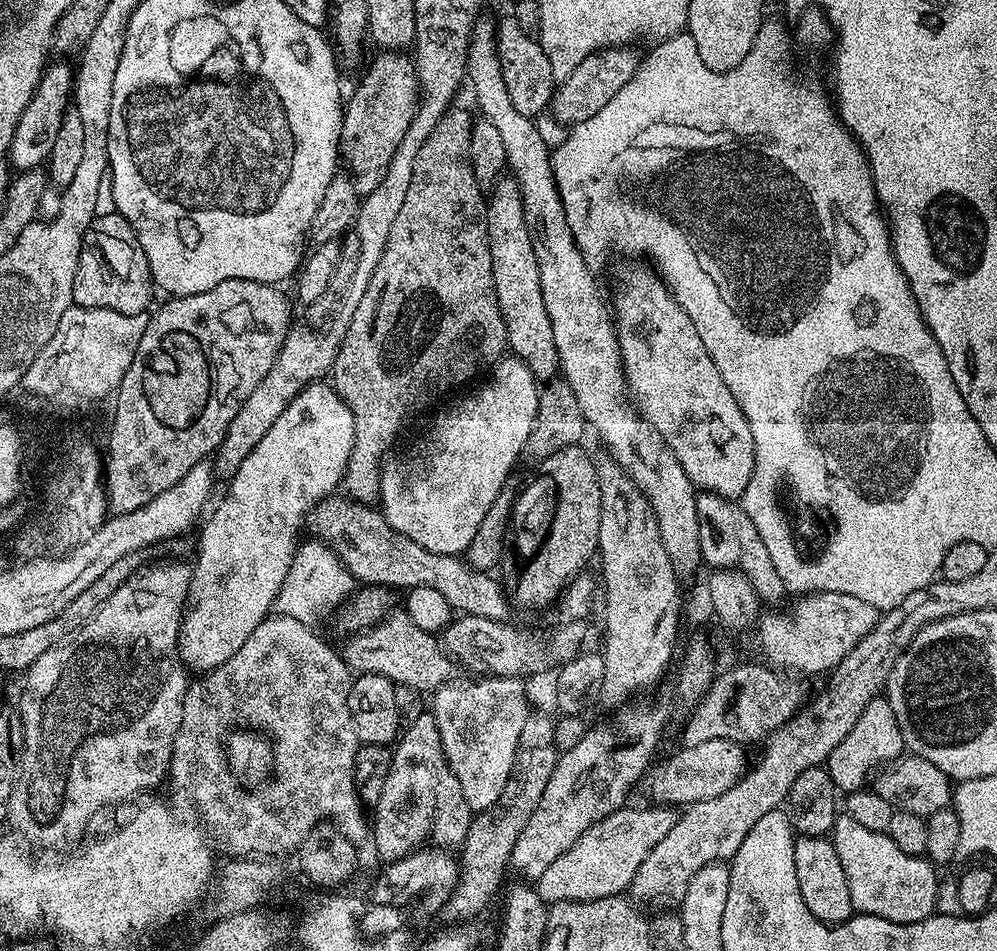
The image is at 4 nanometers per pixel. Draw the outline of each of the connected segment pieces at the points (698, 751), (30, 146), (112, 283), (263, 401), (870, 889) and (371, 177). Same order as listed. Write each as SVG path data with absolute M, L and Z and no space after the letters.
M729 740L698 742L698 746L681 747L679 751L660 765L657 763L649 767L644 773L642 787L652 799L649 801L660 806L687 806L694 802L706 802L706 798L718 798L718 794L733 788L746 771L745 749Z
M49 63L40 73L38 86L26 110L22 110L22 118L18 118L18 126L14 130L14 138L8 147L6 159L13 169L20 172L41 167L47 161L50 150L54 147L54 138L62 126L62 118L70 111L70 105L73 103L74 68L71 63L60 63L64 64Z
M119 212L97 215L86 230L80 247L78 270L74 274L72 302L78 308L105 308L118 310L118 314L148 312L154 285L150 274L150 262L138 242L136 232Z
M289 327L286 338L282 342L282 350L278 358L274 358L274 366L270 366L266 378L254 386L254 394L242 402L238 414L234 414L234 422L230 422L228 433L220 443L219 448L214 453L214 468L217 473L220 472L224 478L230 478L246 462L246 454L262 442L266 435L266 430L278 422L282 410L294 402L297 394L307 388L310 384L315 384L321 378L327 377L332 371L336 355L340 349L342 340L339 335L332 332L315 332L312 328Z
M843 814L837 815L830 839L846 873L850 902L859 915L886 918L886 922L895 924L913 924L937 911L936 896L941 881L936 880L938 868L931 860L903 853L887 834L866 830L854 818Z
M384 50L380 57L364 72L364 77L356 84L352 97L347 97L344 108L344 120L340 123L340 155L343 163L348 163L347 175L352 177L356 191L361 197L368 196L378 182L382 182L382 174L390 166L390 158L394 158L394 150L402 143L406 130L410 130L410 122L416 113L416 103L420 100L420 81L416 79L416 65L396 50Z

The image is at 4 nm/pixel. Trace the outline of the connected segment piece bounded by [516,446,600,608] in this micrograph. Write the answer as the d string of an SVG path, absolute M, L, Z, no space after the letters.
M583 447L563 448L558 454L550 454L542 462L543 475L549 476L556 487L556 509L546 542L536 551L535 556L527 561L524 573L516 580L516 600L524 608L548 608L557 603L558 593L576 576L585 571L588 563L593 563L600 543L598 542L598 522L600 521L600 491L596 461L583 452Z

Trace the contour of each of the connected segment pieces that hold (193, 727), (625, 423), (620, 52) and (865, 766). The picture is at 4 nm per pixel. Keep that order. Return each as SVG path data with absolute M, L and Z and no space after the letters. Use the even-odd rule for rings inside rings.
M269 614L257 626L254 634L250 634L250 638L246 638L246 642L242 642L242 646L238 649L238 654L234 654L234 658L226 658L226 662L222 662L222 666L218 666L213 672L205 672L199 678L193 679L188 685L187 694L184 695L184 701L182 702L182 726L178 726L178 734L174 738L167 779L169 781L172 780L173 786L178 791L185 792L192 799L192 804L200 811L201 818L212 827L213 834L224 843L224 848L229 852L227 854L229 857L281 858L280 856L286 855L287 852L290 852L290 854L295 853L312 827L318 823L328 821L355 846L360 846L363 840L367 841L369 839L370 824L367 819L363 820L360 817L360 796L356 793L356 787L358 787L356 779L356 749L358 741L354 734L354 722L350 722L350 706L348 705L354 673L349 668L348 662L343 655L339 651L335 652L318 633L312 631L316 631L313 625L298 622L298 618ZM233 729L259 732L267 737L272 745L274 775L267 783L257 787L255 790L249 790L247 787L237 783L226 763L222 745Z
M495 19L477 20L468 47L466 80L469 85L472 83L472 92L480 107L479 115L490 118L490 123L498 129L510 175L520 187L526 226L532 230L532 245L538 258L542 302L546 302L546 314L550 314L550 322L554 326L554 346L558 346L562 379L568 383L570 390L574 390L578 410L582 410L591 431L593 428L600 435L601 442L608 444L607 455L622 466L625 474L650 502L656 515L660 541L677 577L692 576L702 568L696 513L698 489L682 470L678 458L674 458L668 443L636 411L629 397L614 316L609 305L608 308L604 305L592 278L593 271L582 258L566 222L566 210L552 173L550 145L542 138L541 125L533 117L518 114L514 102L510 102L506 82L502 82L502 68L496 49L496 25Z
M632 46L603 48L582 58L582 62L578 62L578 66L574 66L574 70L570 70L570 74L555 85L550 105L550 113L556 119L553 121L560 126L571 126L598 114L598 110L602 110L602 106L606 106L606 102L610 102L610 98L614 98L614 94L618 94L618 90L622 90L622 86L626 86L626 82L630 82L640 69L642 56L634 49Z
M878 698L862 710L862 716L858 722L854 722L854 728L838 746L828 755L826 767L832 785L841 793L856 792L859 788L869 783L870 777L877 770L890 764L894 760L905 755L904 739L902 730L898 730L898 718L894 718L894 710L890 710L890 702L887 698Z

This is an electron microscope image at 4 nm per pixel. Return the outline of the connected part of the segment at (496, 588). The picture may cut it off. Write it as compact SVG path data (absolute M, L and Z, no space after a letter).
M333 494L312 509L310 528L311 524L311 535L323 540L361 585L389 590L431 586L442 593L442 598L446 598L457 613L503 622L509 619L508 600L495 575L471 568L460 556L434 554L426 550L426 546L418 546L418 542L406 538L406 534L398 534L398 530L386 522L384 513L375 507Z

